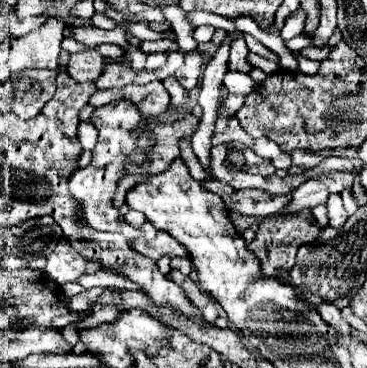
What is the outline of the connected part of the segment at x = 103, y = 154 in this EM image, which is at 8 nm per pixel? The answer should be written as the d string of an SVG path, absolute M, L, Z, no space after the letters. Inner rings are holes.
M121 99L121 101L115 101L101 109L95 109L93 115L89 117L89 123L93 123L93 127L99 131L99 141L93 149L91 163L73 175L73 179L69 181L69 189L71 189L71 195L77 197L77 201L83 205L83 223L91 225L97 231L119 231L119 233L125 233L127 237L139 235L139 229L127 225L127 221L123 221L123 215L119 213L119 209L113 207L113 193L115 193L117 183L127 175L125 163L129 163L129 161L133 161L135 165L149 163L149 153L155 145L155 139L147 133L149 121L151 119L143 117L141 111L135 107L135 103L127 101L127 99ZM135 129L143 129L145 133L133 135L131 131L135 131Z

